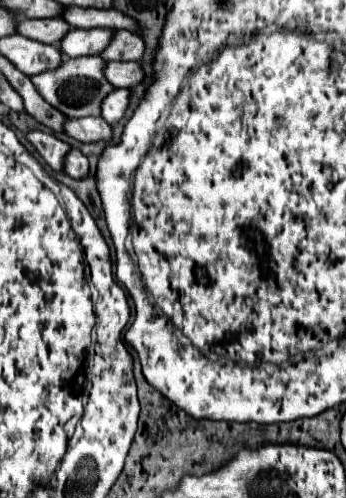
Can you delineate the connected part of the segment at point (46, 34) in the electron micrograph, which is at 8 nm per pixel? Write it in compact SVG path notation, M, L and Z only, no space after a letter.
M47 18L47 20L19 20L19 34L45 42L45 44L59 44L63 34L67 34L71 26L63 22L63 18Z

